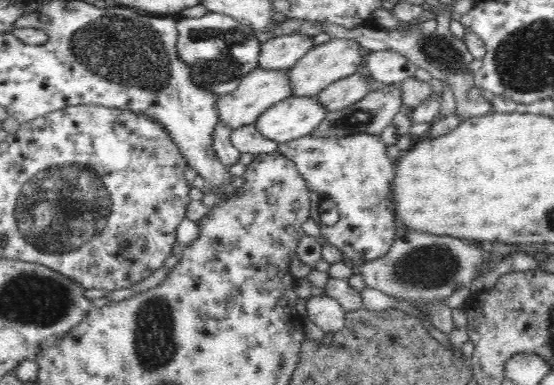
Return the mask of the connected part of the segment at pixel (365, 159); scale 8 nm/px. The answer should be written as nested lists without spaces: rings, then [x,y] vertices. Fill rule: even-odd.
[[[310,133],[285,143],[278,150],[294,162],[310,189],[310,216],[320,226],[322,236],[350,259],[371,261],[383,257],[396,236],[393,207],[395,165],[386,155],[388,145],[381,135],[354,133],[348,136],[317,137]],[[321,200],[333,200],[339,220],[333,226],[320,221]]]

